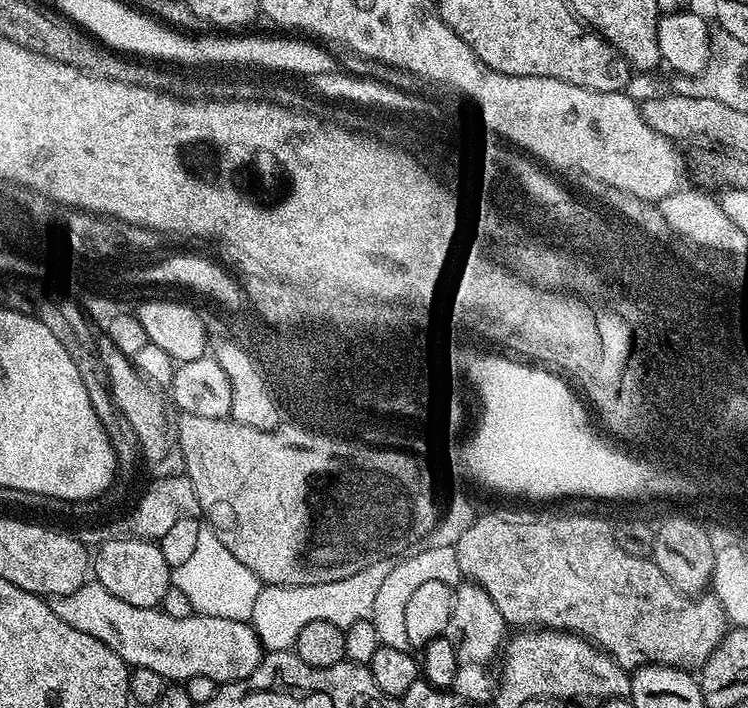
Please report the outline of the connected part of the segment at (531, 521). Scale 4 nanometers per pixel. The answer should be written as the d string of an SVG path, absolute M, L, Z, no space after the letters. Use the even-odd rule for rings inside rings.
M488 512L485 516L477 515L468 529L464 531L460 537L456 539L455 550L458 554L458 566L460 567L461 577L467 578L471 583L482 586L482 590L486 590L486 594L490 594L490 598L494 598L494 606L498 606L498 610L502 614L505 625L515 627L520 630L555 630L557 632L571 632L575 635L584 637L585 640L591 640L597 648L608 653L609 656L613 656L623 668L629 670L635 670L641 668L643 664L665 664L671 668L683 668L685 670L700 670L712 654L714 654L716 647L724 640L725 636L730 631L730 621L728 615L724 612L724 607L720 604L720 599L715 594L685 594L678 591L678 589L668 581L666 574L662 574L662 570L656 565L655 560L646 556L635 556L634 554L626 554L626 550L622 550L622 546L618 542L616 537L615 527L610 523L607 524L604 520L599 520L596 516L539 516L536 512Z

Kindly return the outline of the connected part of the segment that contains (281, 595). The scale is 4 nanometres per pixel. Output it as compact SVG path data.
M383 560L374 562L374 566L366 566L366 570L362 570L360 574L350 574L350 578L338 578L338 582L310 586L270 584L261 587L250 621L258 634L260 645L268 652L287 652L295 645L302 626L308 622L332 622L335 626L347 630L354 622L369 619L374 598L378 598L378 589L391 569L392 564Z

